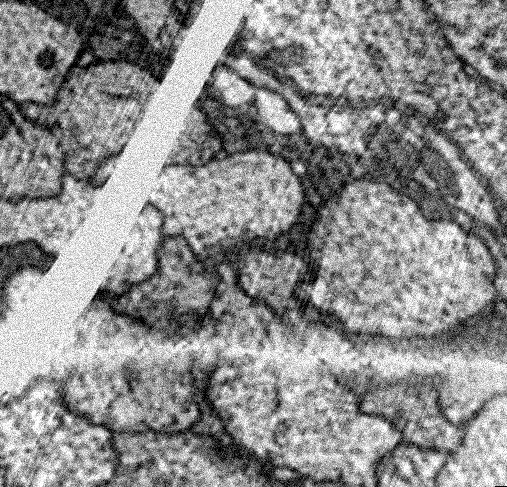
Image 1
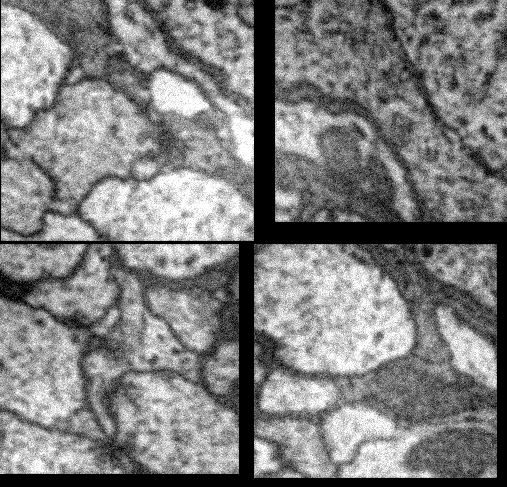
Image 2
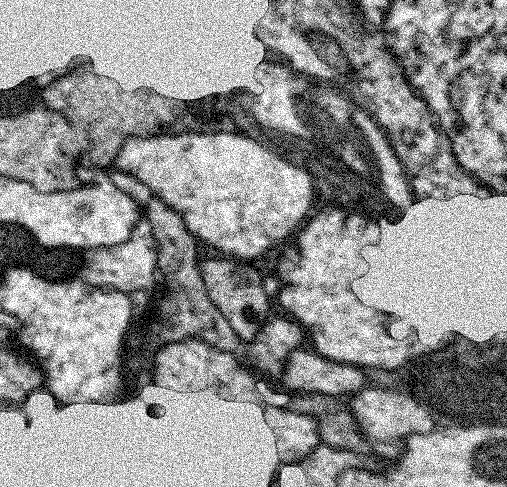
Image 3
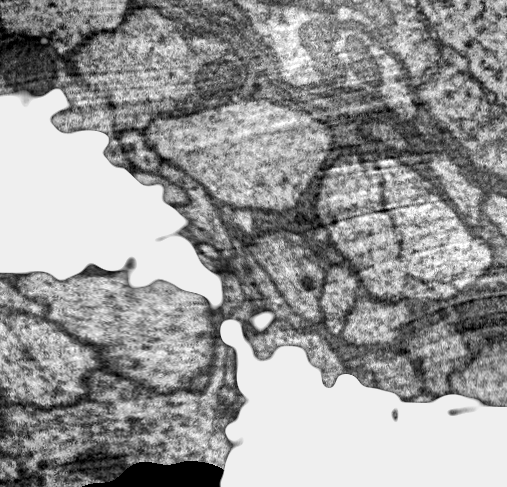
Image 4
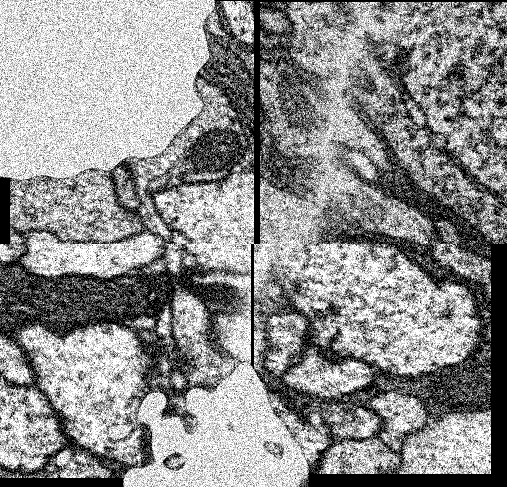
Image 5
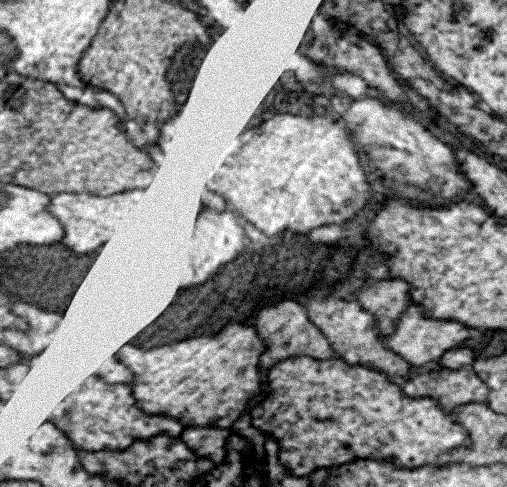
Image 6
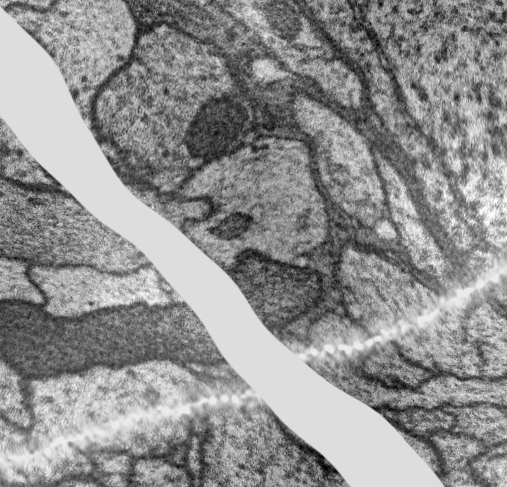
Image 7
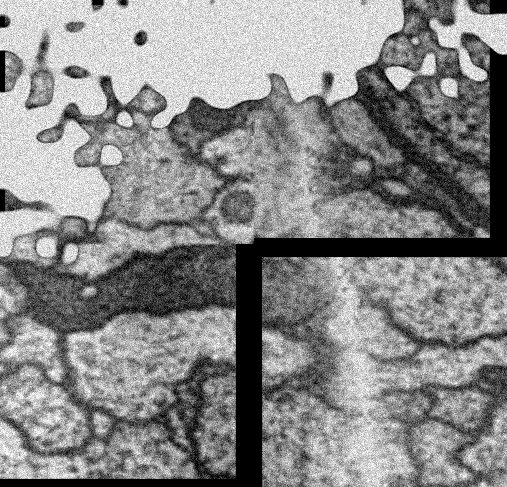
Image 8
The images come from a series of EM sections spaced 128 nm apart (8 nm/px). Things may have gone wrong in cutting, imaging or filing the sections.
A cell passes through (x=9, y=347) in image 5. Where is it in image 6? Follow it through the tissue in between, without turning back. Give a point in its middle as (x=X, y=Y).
(x=45, y=330)

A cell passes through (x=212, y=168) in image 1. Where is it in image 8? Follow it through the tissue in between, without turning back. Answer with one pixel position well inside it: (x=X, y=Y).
(x=254, y=184)

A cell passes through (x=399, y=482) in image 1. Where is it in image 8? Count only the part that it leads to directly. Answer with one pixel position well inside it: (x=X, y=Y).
(x=435, y=444)

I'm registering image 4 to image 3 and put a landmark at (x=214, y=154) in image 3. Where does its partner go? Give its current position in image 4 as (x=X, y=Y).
(x=223, y=127)

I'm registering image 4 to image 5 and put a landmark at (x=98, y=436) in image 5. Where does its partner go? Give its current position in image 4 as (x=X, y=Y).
(x=181, y=366)

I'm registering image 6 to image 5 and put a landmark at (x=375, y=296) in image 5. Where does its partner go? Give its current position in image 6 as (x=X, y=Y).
(x=452, y=260)

